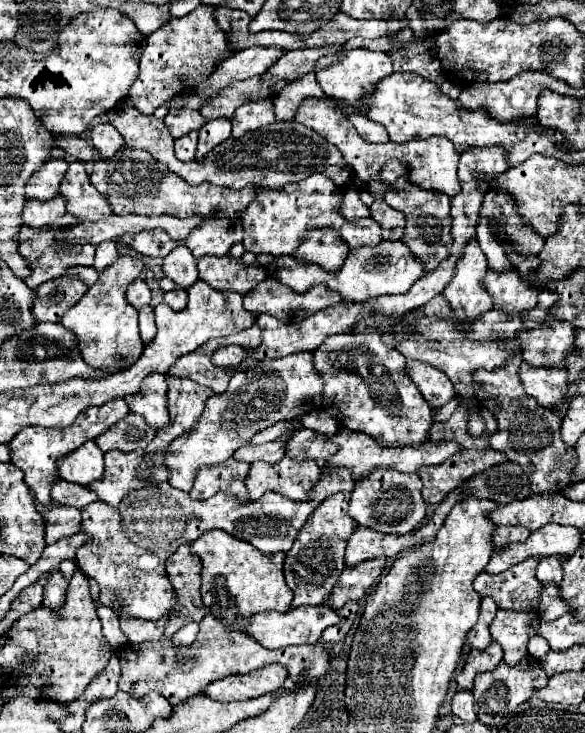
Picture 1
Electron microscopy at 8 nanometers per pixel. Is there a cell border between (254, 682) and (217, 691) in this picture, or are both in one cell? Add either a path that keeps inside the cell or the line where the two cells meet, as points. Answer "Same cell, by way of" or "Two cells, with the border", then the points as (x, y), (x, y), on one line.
Same cell, by way of (240, 688)

